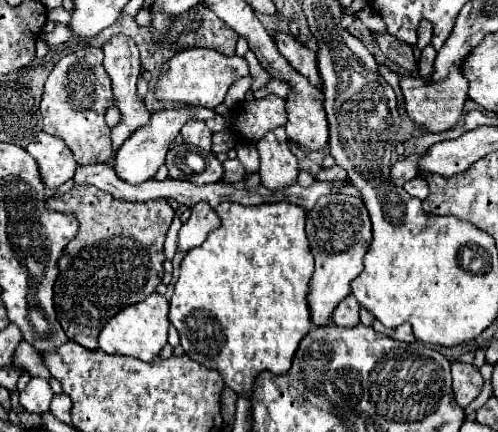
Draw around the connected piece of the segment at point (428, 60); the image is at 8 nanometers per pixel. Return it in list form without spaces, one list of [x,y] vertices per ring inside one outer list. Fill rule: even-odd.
[[[428,44],[424,50],[422,50],[422,56],[420,56],[420,76],[424,80],[430,80],[432,74],[434,74],[434,60],[436,60],[436,50]]]

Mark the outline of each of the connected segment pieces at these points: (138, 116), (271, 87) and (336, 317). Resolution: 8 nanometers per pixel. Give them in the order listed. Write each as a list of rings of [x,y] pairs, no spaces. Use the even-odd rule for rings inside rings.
[[[116,34],[112,36],[104,46],[104,68],[108,72],[108,76],[112,78],[112,88],[114,88],[114,98],[116,98],[116,106],[120,108],[122,112],[122,122],[112,128],[112,156],[110,160],[106,162],[110,168],[114,168],[114,156],[118,152],[118,148],[124,144],[124,140],[140,126],[148,124],[148,118],[150,118],[150,112],[144,108],[144,102],[138,100],[138,94],[136,94],[136,80],[138,80],[138,74],[140,74],[140,58],[138,58],[138,48],[134,44],[134,40],[130,36],[124,36],[124,34]]]
[[[273,79],[265,87],[255,91],[253,94],[256,99],[262,99],[271,93],[279,97],[285,98],[286,94],[288,94],[290,90],[291,88],[289,84]]]
[[[350,294],[348,298],[344,298],[340,302],[340,306],[336,306],[334,314],[332,314],[332,324],[338,324],[338,326],[358,326],[360,324],[360,316],[358,316],[358,302],[356,298]]]

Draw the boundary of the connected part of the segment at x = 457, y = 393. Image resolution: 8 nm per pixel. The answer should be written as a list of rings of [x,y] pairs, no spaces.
[[[454,362],[452,364],[452,388],[454,388],[454,400],[458,406],[466,408],[482,390],[482,376],[480,370],[476,370],[472,364]]]

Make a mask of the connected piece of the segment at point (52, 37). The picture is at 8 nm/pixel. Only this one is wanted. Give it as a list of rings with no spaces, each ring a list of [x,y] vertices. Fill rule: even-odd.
[[[56,24],[56,28],[52,32],[40,34],[40,40],[44,40],[48,44],[48,48],[56,48],[56,46],[68,42],[70,36],[72,36],[72,32],[70,32],[70,28],[66,24]]]

